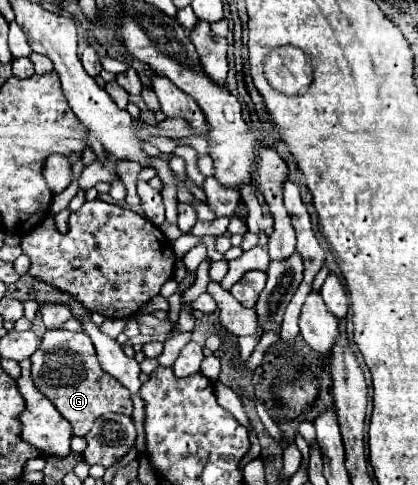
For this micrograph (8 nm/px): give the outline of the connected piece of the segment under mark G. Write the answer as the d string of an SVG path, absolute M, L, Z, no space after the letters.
M46 331L42 337L40 349L30 357L32 361L32 381L40 393L44 393L58 413L72 425L74 435L84 437L94 419L104 413L122 413L130 415L130 391L122 387L112 375L102 371L94 345L86 333L70 331Z

